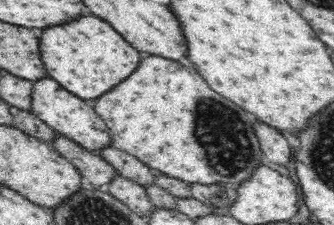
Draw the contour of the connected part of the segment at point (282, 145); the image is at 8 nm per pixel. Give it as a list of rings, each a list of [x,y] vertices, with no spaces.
[[[251,118],[253,130],[257,134],[263,156],[275,164],[287,164],[291,158],[289,142],[275,127],[265,124],[258,118]]]

